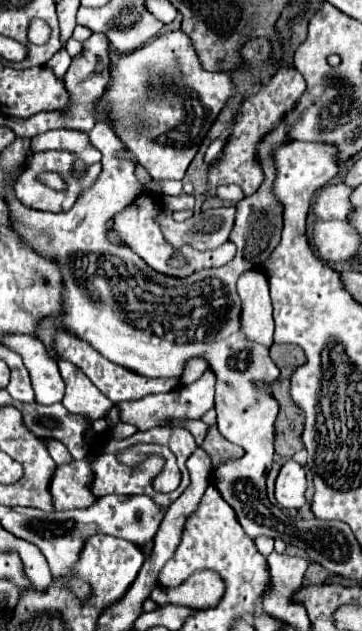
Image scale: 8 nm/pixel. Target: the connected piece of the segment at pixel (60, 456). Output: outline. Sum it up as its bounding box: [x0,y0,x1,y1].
[45,439,71,465]

